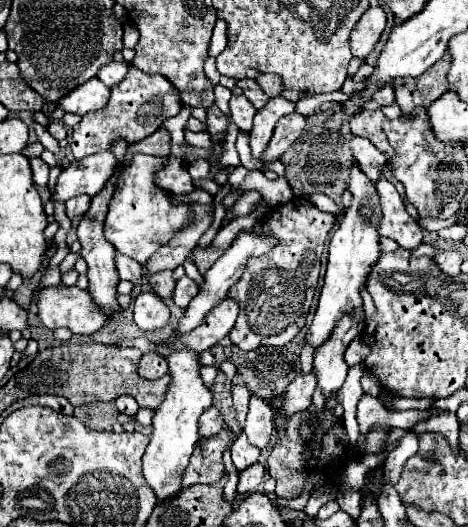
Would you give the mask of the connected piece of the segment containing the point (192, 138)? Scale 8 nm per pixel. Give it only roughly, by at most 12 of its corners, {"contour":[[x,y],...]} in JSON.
{"contour":[[184,130],[184,138],[190,146],[212,146],[208,132]]}

